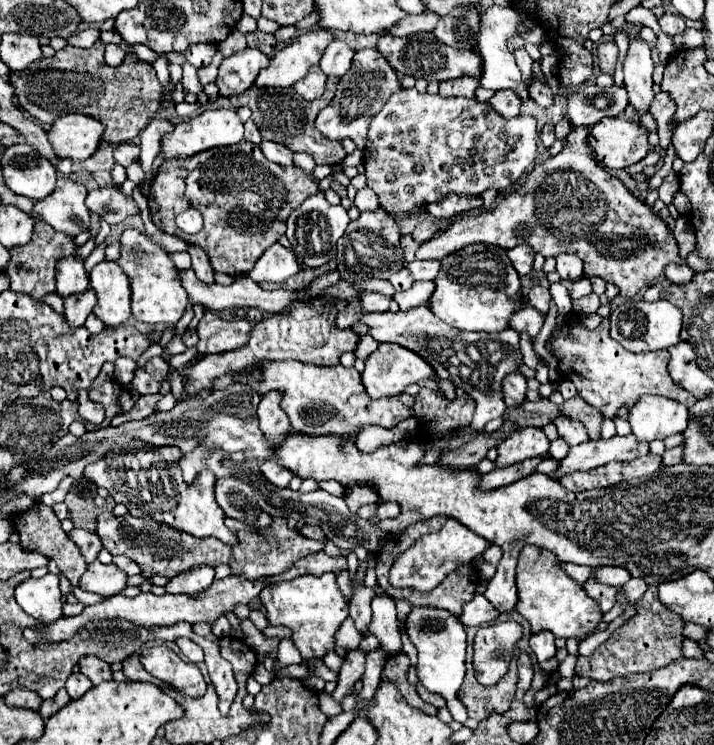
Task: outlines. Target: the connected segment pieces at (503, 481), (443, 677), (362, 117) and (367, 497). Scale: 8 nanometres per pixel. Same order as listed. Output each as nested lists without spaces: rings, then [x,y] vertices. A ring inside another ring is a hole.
[[[542,456],[542,458],[530,458],[530,462],[518,462],[514,466],[506,466],[506,468],[494,468],[492,472],[484,474],[480,478],[480,484],[478,488],[480,490],[496,490],[496,488],[502,488],[502,486],[508,486],[510,482],[516,482],[516,480],[522,480],[526,478],[528,474],[534,472],[534,468],[546,460],[550,456]]]
[[[416,606],[410,612],[410,618],[406,620],[408,636],[412,644],[418,648],[418,678],[420,682],[432,690],[440,692],[442,696],[448,694],[458,694],[458,688],[462,686],[464,680],[464,658],[466,658],[466,630],[458,622],[454,614],[448,610],[438,610],[438,608],[424,608]]]
[[[374,48],[372,50],[358,50],[354,54],[352,68],[338,82],[336,96],[318,114],[316,128],[330,140],[342,140],[348,136],[354,140],[354,144],[358,148],[364,148],[368,126],[370,126],[374,114],[378,114],[378,110],[386,104],[386,98],[390,98],[390,94],[398,92],[400,88],[402,86],[398,82],[396,72],[392,70],[392,66],[386,62],[386,58],[378,50],[374,50]]]
[[[370,484],[350,486],[350,494],[346,496],[346,502],[348,502],[352,512],[356,512],[358,506],[362,506],[362,504],[376,504],[378,500],[380,498],[378,498],[378,494],[374,492],[374,488]]]

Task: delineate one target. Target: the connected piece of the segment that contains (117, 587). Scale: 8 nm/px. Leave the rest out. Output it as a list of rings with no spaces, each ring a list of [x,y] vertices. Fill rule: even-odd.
[[[94,560],[88,564],[80,580],[80,588],[86,592],[96,592],[100,596],[114,596],[126,588],[126,574],[114,564],[102,564],[100,560]]]

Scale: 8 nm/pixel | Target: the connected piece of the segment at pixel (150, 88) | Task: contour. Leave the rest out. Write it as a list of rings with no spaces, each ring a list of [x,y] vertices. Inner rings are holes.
[[[102,40],[86,50],[68,44],[54,56],[40,58],[38,62],[30,64],[24,72],[10,70],[10,84],[14,86],[20,106],[38,122],[50,126],[54,118],[68,112],[94,116],[100,118],[106,132],[110,132],[104,134],[104,140],[112,144],[134,140],[154,118],[162,96],[162,86],[150,64],[126,56],[122,66],[112,68],[104,62]],[[24,74],[28,74],[28,80],[22,80]]]

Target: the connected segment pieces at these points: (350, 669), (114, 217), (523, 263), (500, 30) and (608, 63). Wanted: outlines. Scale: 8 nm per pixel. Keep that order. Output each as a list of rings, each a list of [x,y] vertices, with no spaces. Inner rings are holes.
[[[350,650],[346,654],[342,670],[338,674],[338,688],[332,694],[336,702],[342,702],[350,694],[354,682],[360,680],[360,676],[364,674],[364,662],[366,662],[366,654],[362,650]]]
[[[114,184],[92,190],[86,198],[86,206],[90,208],[90,212],[104,218],[108,224],[120,224],[124,218],[140,212],[134,198],[126,196],[120,186]]]
[[[520,244],[520,246],[514,246],[508,250],[512,266],[516,268],[516,272],[520,276],[528,276],[534,270],[534,254],[536,252],[526,244]]]
[[[490,6],[488,12],[486,12],[486,16],[484,16],[484,14],[480,16],[480,18],[482,18],[482,26],[480,26],[478,44],[476,44],[476,46],[478,46],[478,52],[480,52],[480,56],[482,56],[482,68],[484,68],[482,78],[480,78],[482,86],[484,86],[484,88],[490,88],[490,90],[514,90],[514,92],[522,98],[522,102],[528,100],[528,88],[526,88],[526,84],[524,84],[524,80],[522,80],[520,68],[518,68],[516,62],[514,62],[514,54],[508,52],[508,48],[506,48],[506,42],[508,42],[510,36],[514,36],[514,34],[518,32],[516,26],[518,26],[518,22],[523,20],[524,16],[525,15],[521,11],[516,10],[516,8]]]
[[[602,42],[598,46],[598,66],[602,72],[614,76],[616,70],[616,60],[618,60],[618,48],[614,42]]]

